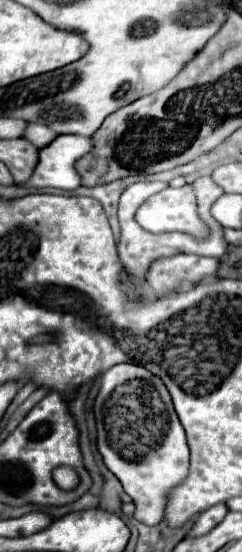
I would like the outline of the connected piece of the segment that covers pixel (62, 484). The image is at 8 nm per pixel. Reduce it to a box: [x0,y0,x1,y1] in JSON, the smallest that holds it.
[54,467,80,489]

